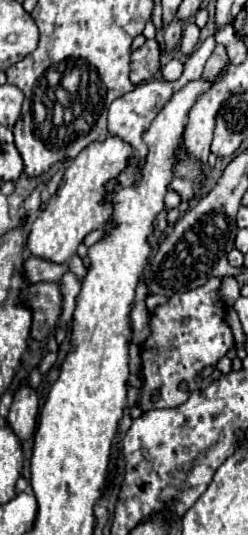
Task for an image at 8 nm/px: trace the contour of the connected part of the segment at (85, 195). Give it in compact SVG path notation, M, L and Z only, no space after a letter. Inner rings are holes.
M108 136L104 142L92 142L84 148L76 160L66 168L56 194L46 202L46 208L38 212L38 218L32 222L26 248L48 262L64 264L74 254L84 236L96 228L102 228L112 216L112 206L104 206L104 186L110 178L116 178L128 164L128 158L134 154L132 146L120 138Z

